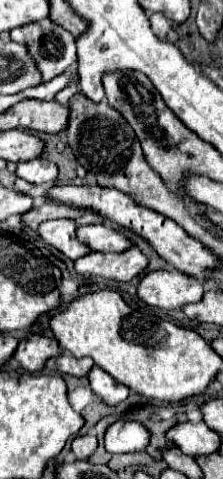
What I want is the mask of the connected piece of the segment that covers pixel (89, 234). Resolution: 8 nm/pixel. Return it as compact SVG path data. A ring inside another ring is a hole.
M103 224L79 226L77 238L83 244L87 244L89 248L99 250L99 252L119 252L119 250L131 246L131 242L123 234L115 232L111 226L103 226Z

